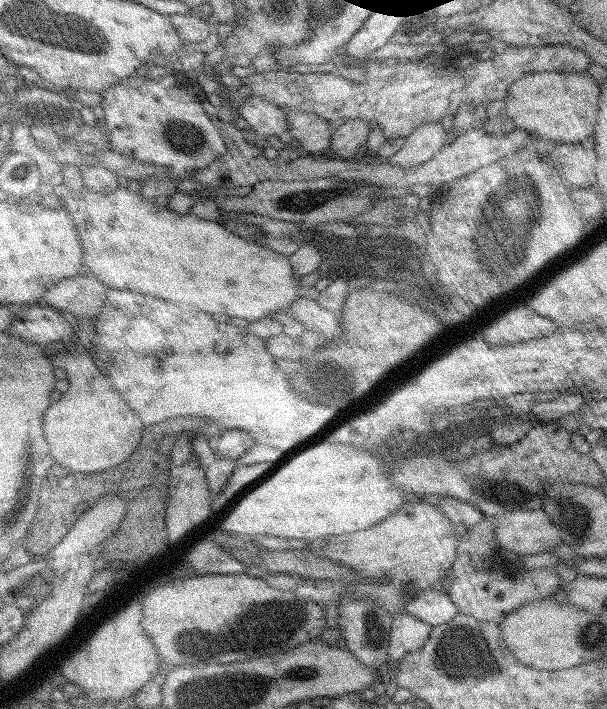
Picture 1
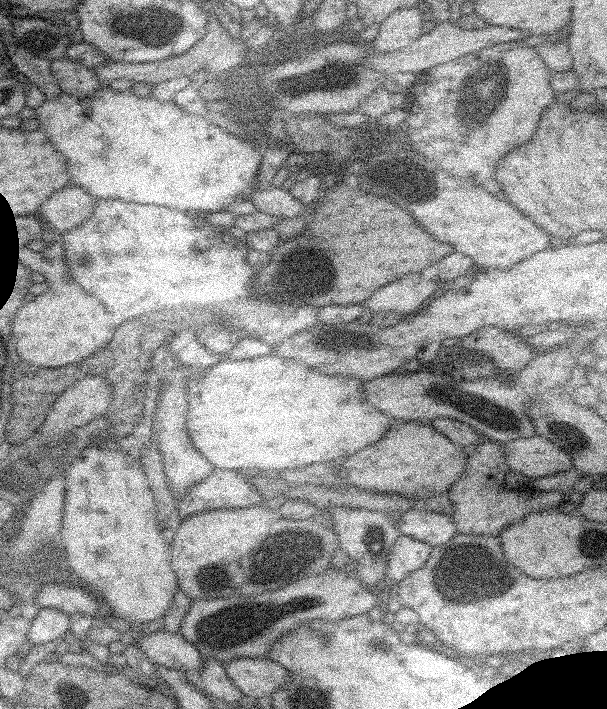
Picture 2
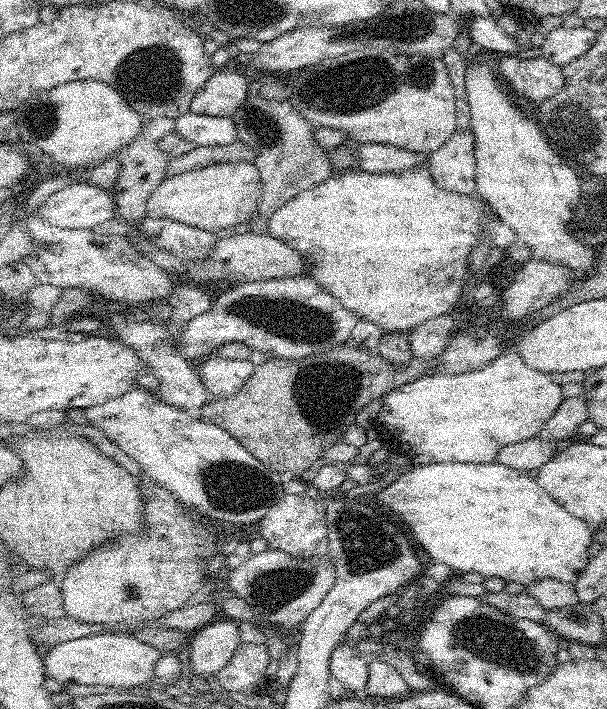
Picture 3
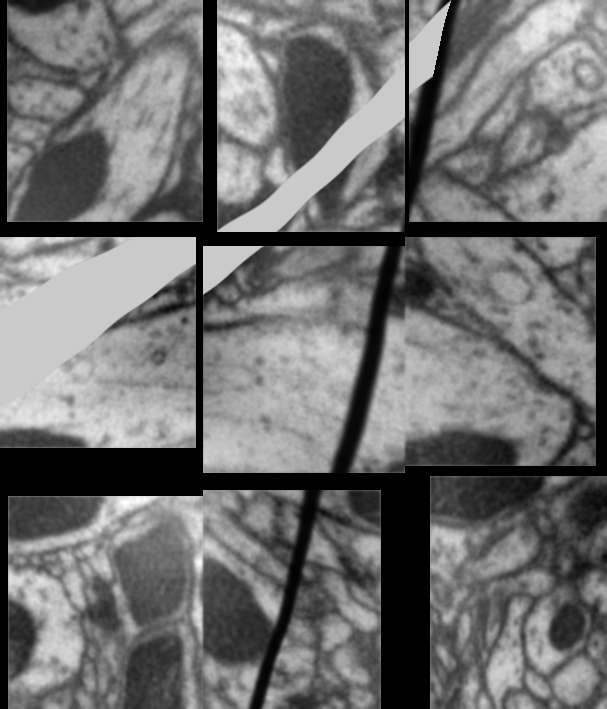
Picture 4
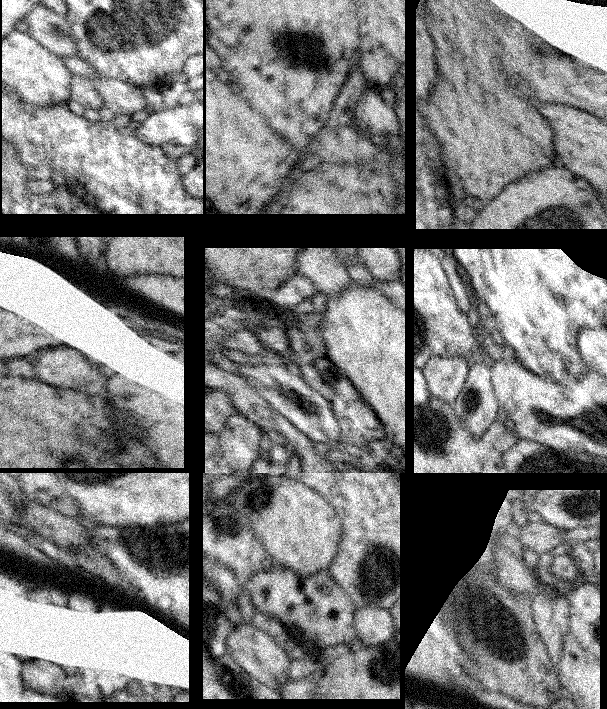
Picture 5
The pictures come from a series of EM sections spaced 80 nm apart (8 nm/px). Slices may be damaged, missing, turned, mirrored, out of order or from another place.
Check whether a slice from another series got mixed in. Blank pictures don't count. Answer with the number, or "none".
4

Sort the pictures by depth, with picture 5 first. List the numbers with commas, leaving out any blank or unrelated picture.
5, 1, 2, 3

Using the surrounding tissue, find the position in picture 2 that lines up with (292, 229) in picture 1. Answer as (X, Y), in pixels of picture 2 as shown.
(270, 118)

